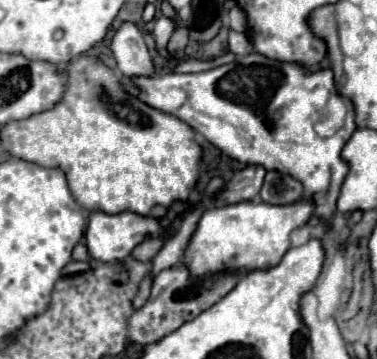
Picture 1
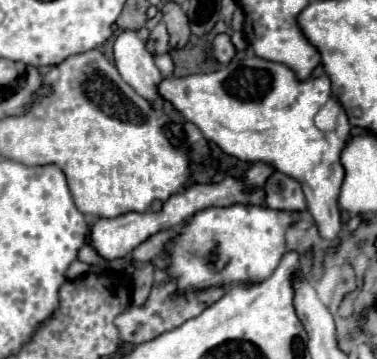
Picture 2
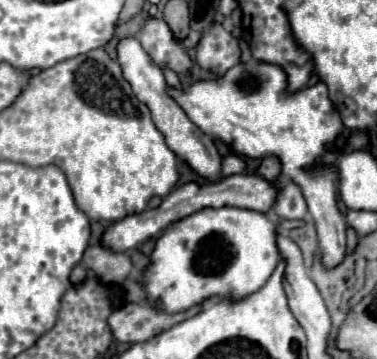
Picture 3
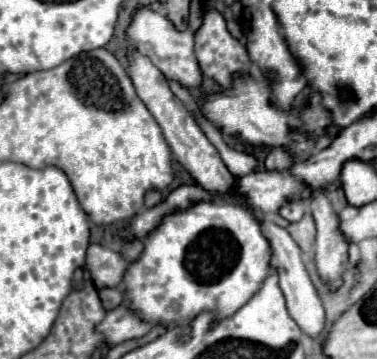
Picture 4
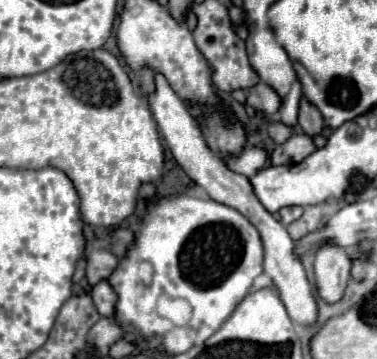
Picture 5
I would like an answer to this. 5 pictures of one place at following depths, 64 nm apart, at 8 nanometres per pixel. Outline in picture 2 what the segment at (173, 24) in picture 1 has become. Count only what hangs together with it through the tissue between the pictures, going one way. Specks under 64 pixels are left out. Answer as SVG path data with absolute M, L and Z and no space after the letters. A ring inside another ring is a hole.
M158 22L154 26L154 30L150 32L150 38L148 38L146 46L148 46L150 52L158 52L158 54L170 50L170 46L168 46L168 28L166 28L164 22Z

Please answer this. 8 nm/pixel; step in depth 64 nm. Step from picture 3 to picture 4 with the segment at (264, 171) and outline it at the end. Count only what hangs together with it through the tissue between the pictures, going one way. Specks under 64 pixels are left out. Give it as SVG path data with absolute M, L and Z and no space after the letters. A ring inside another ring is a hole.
M274 148L264 160L264 170L286 170L290 164L292 158L286 152L286 148Z

